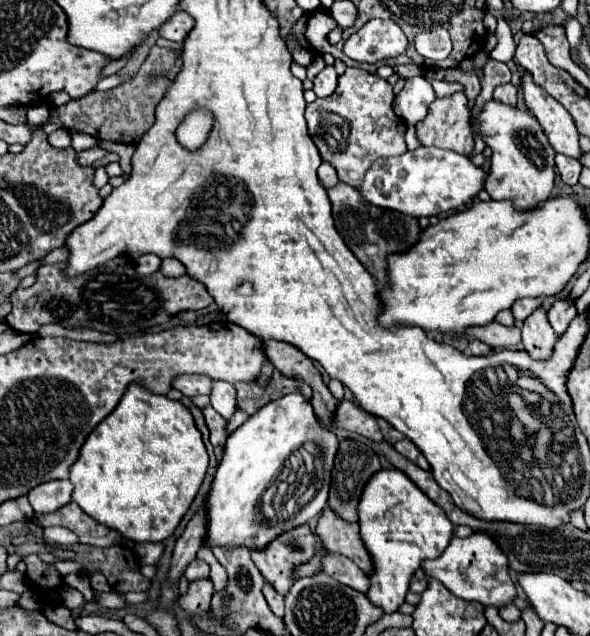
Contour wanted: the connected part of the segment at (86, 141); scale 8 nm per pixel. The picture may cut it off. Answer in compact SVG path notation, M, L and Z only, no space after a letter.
M72 133L72 147L76 153L82 153L86 149L92 149L98 145L98 139L86 133Z

